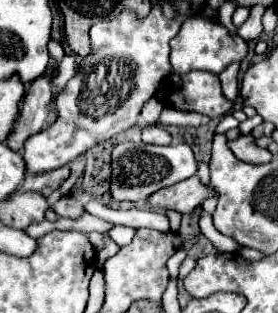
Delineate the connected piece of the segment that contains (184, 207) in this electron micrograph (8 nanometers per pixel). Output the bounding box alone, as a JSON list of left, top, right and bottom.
[149,175,215,213]

